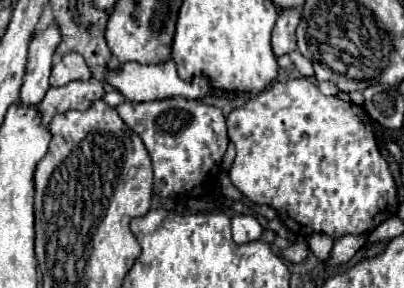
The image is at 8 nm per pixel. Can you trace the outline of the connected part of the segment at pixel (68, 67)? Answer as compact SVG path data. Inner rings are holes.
M76 52L66 54L60 58L60 62L56 62L52 66L52 74L50 74L50 86L64 86L72 80L90 80L90 68L84 62L84 58Z

